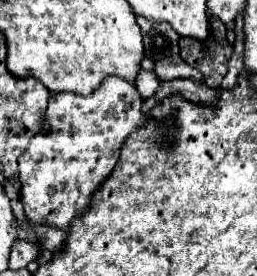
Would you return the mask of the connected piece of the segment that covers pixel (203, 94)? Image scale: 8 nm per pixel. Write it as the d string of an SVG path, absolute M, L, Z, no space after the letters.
M168 80L168 82L162 82L154 94L156 100L162 100L166 96L172 96L172 94L184 94L190 102L214 102L216 100L216 90L208 88L204 82L194 82L194 80Z

